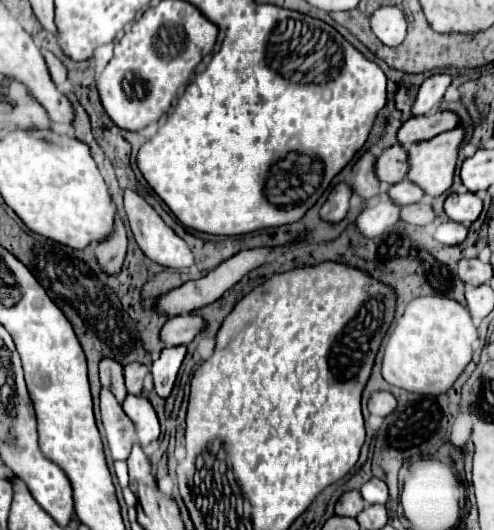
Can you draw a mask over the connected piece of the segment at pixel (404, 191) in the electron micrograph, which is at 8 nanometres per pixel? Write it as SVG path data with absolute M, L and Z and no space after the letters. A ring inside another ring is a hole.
M404 179L404 181L396 183L396 185L390 185L390 187L386 189L386 195L388 195L390 199L394 199L398 205L418 203L418 201L424 199L424 197L422 197L424 191L422 191L416 183L412 183L410 179Z

